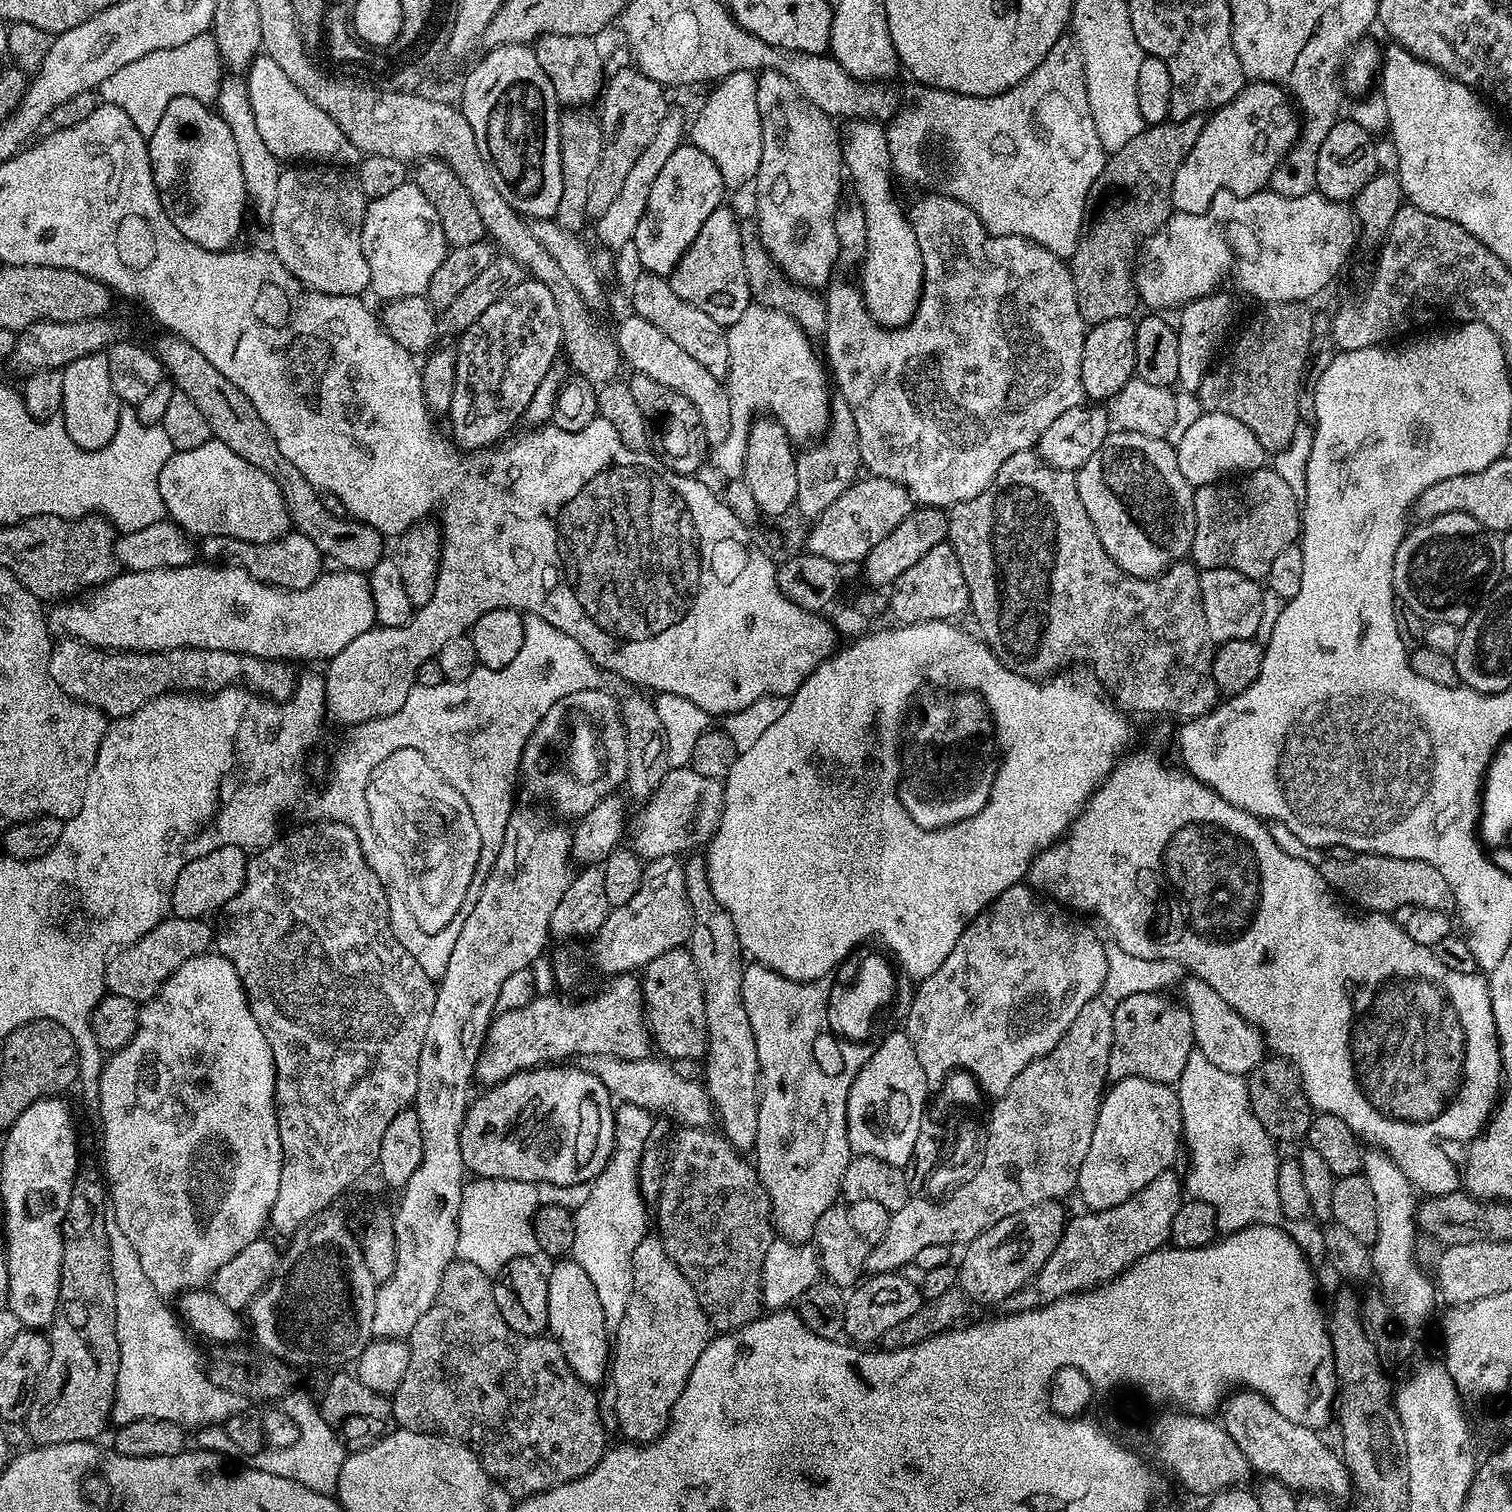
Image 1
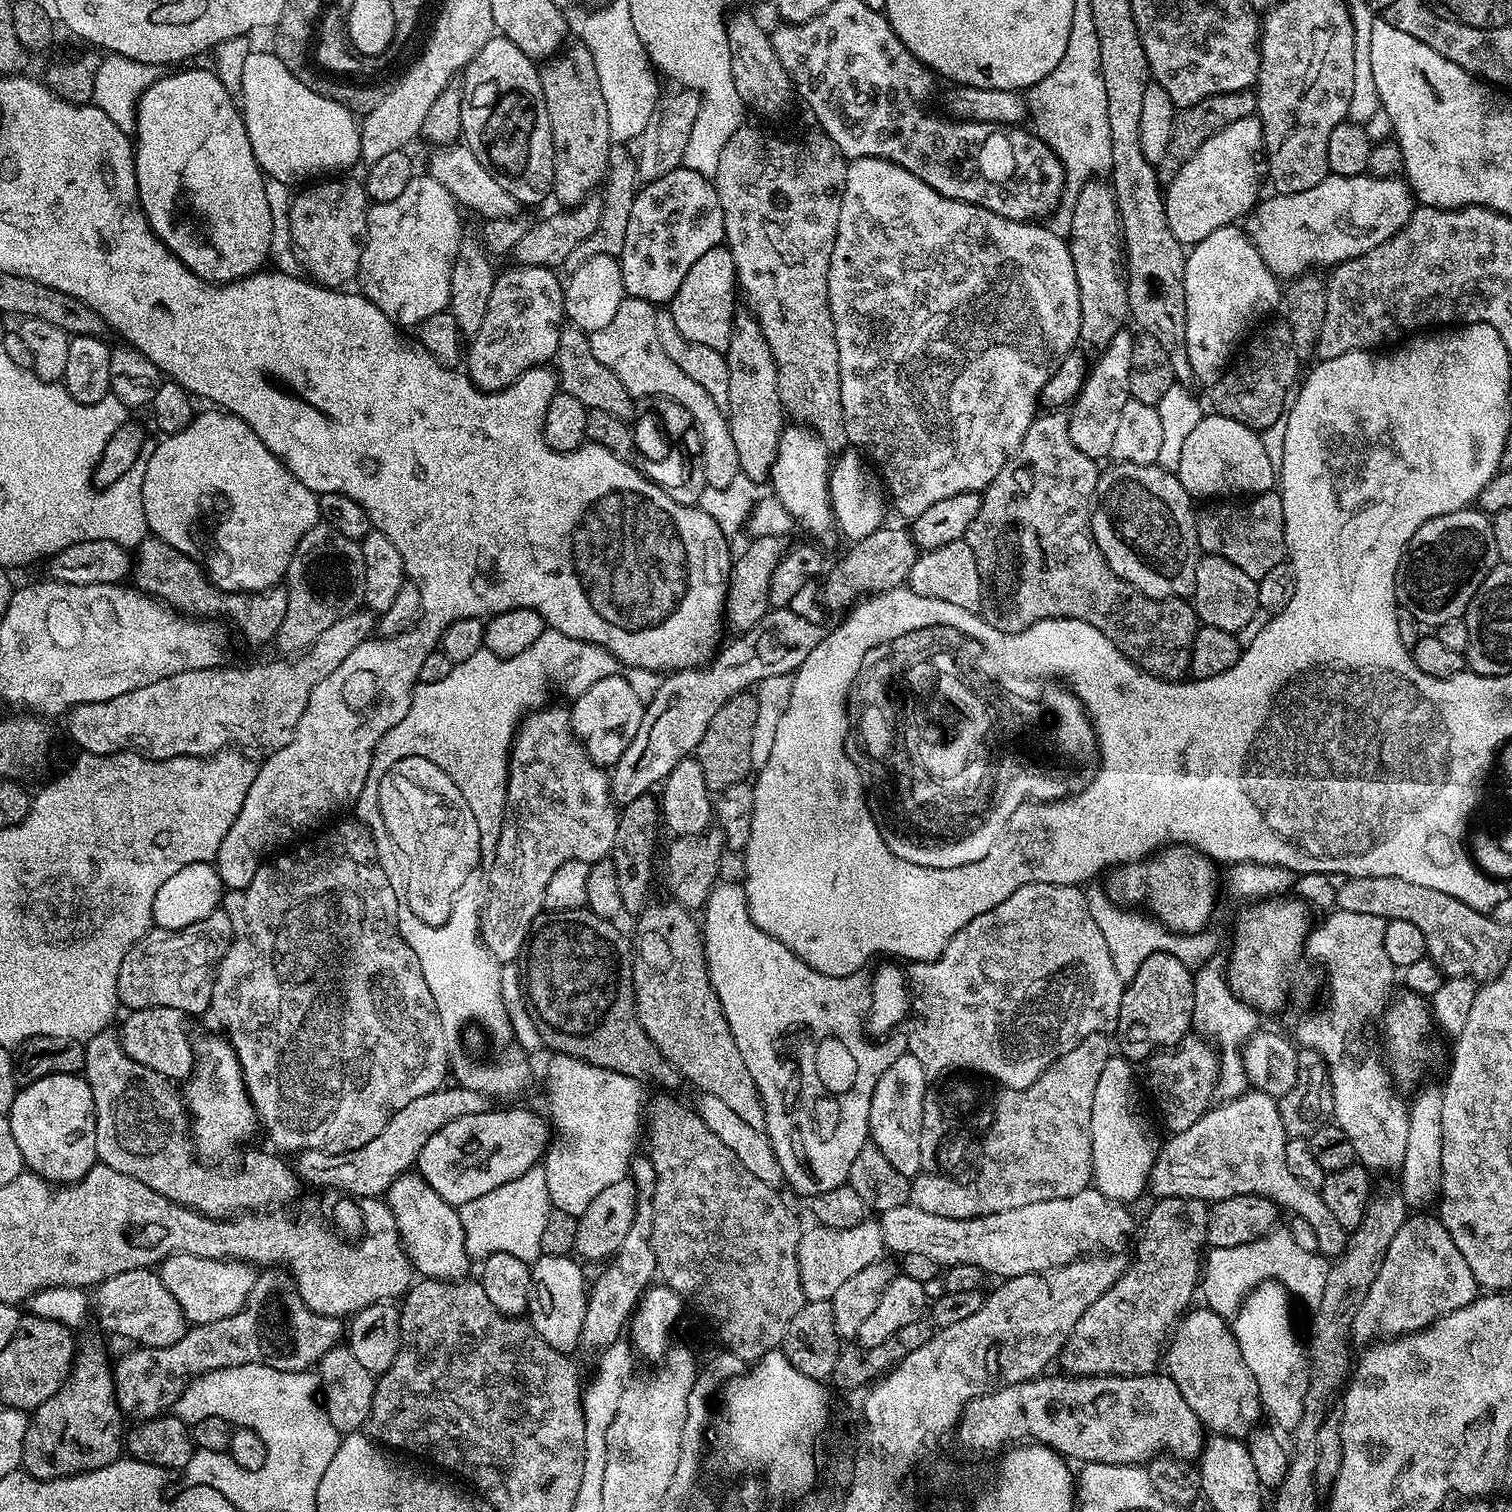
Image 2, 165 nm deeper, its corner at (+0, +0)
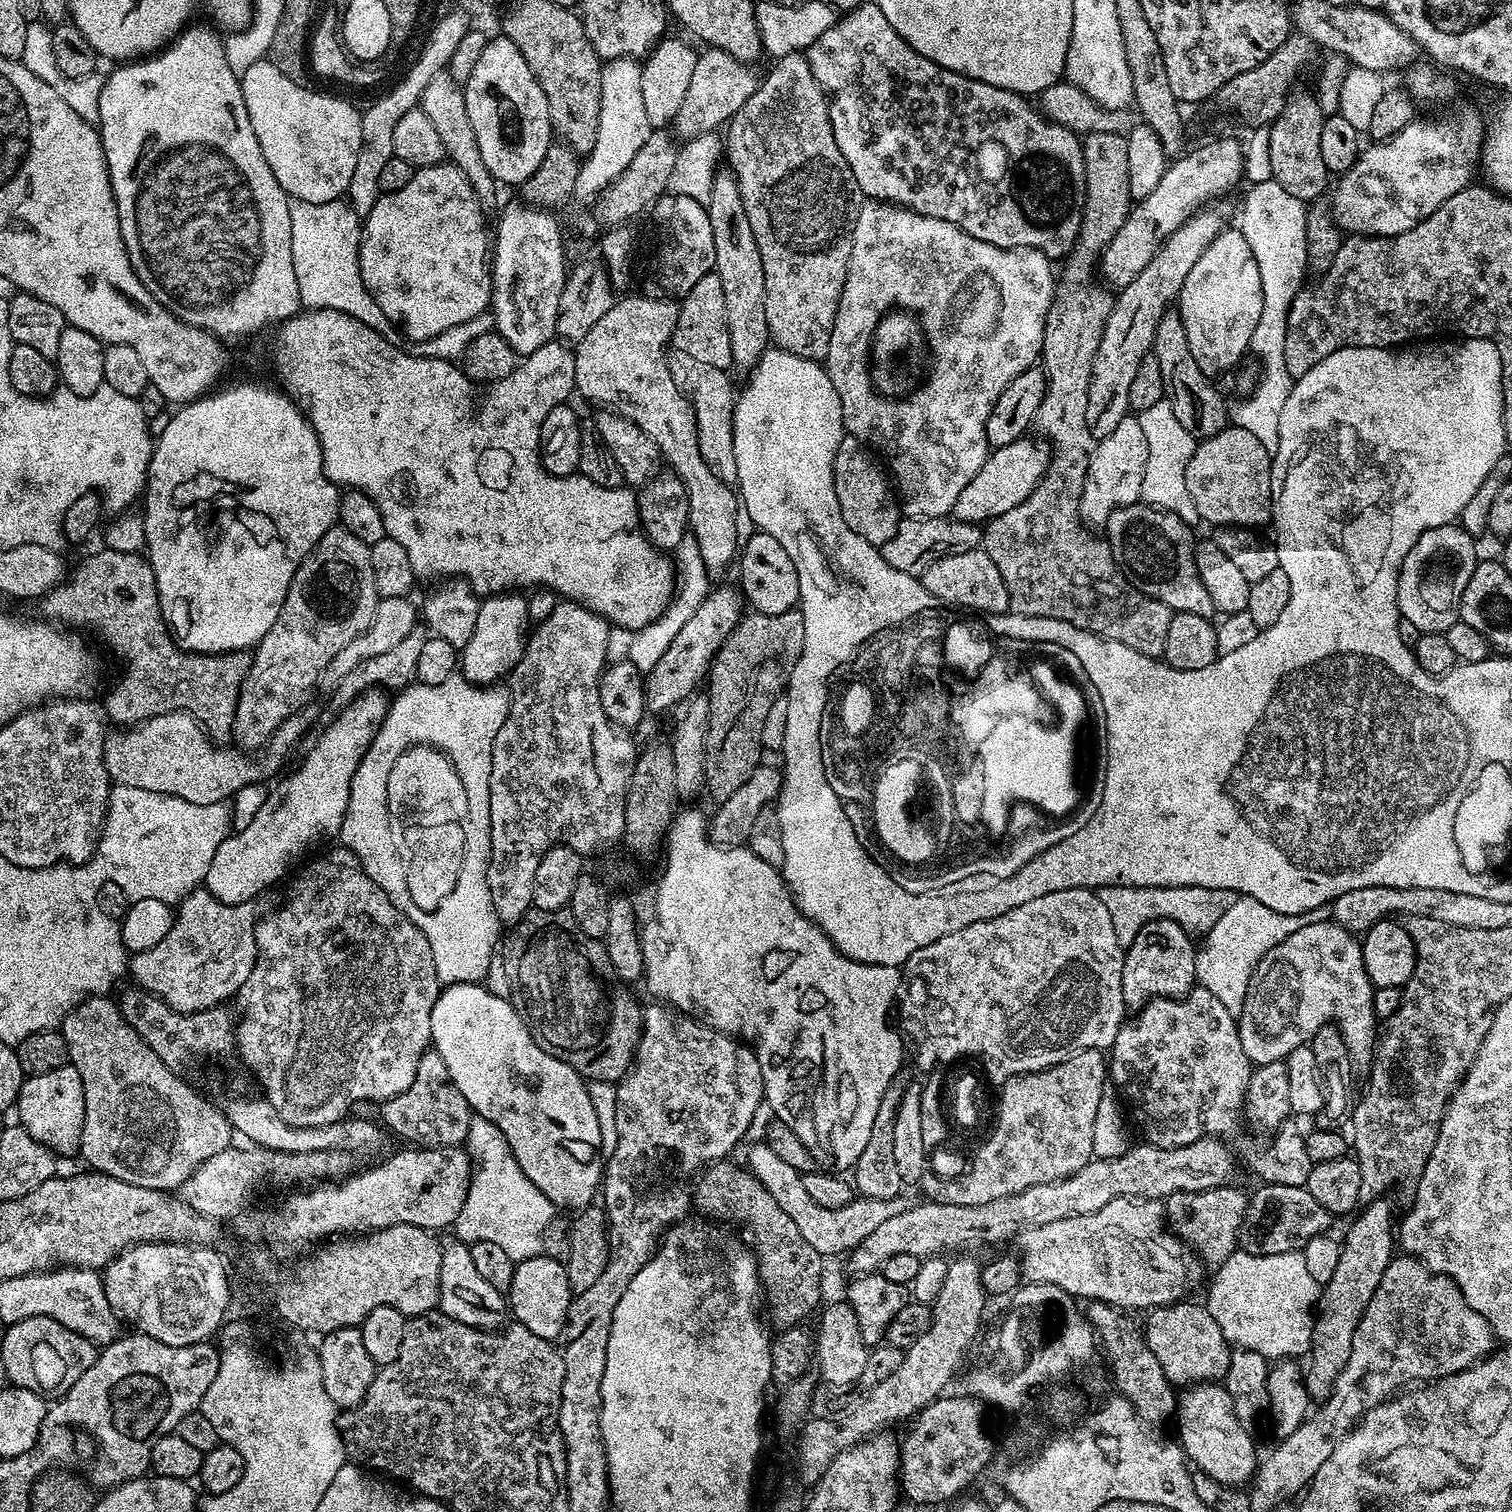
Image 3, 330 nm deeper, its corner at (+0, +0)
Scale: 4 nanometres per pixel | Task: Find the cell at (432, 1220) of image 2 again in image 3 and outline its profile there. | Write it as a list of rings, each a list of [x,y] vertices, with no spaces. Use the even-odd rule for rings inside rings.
[[[450,1238],[448,1241],[445,1239],[440,1253],[442,1254],[442,1274],[438,1274],[439,1311],[471,1328],[499,1330],[505,1327],[510,1316],[505,1293],[494,1290],[494,1286],[490,1286],[490,1282],[485,1282],[482,1274],[478,1274],[478,1269],[474,1267],[474,1261],[470,1258],[469,1245],[457,1238]]]

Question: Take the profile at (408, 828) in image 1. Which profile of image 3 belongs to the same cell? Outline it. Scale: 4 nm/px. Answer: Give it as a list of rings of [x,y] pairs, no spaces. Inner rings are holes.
[[[460,822],[412,826],[405,836],[402,836],[402,840],[408,851],[405,876],[410,898],[417,903],[419,909],[432,912],[456,888],[457,880],[461,875],[462,858],[465,856],[464,827]]]

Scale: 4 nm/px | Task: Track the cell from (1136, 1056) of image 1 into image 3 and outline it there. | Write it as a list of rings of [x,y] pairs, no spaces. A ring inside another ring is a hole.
[[[1155,920],[1130,942],[1122,966],[1122,998],[1128,1010],[1139,1010],[1152,1000],[1178,1000],[1188,995],[1196,984],[1196,950],[1193,937],[1178,922]]]

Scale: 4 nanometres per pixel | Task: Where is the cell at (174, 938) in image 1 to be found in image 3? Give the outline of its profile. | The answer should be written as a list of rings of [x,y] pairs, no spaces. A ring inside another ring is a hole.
[[[201,886],[195,892],[191,892],[189,896],[179,901],[178,907],[174,912],[172,921],[172,929],[170,934],[166,934],[166,938],[162,938],[162,942],[158,942],[158,946],[150,946],[150,950],[142,950],[135,953],[130,960],[130,976],[133,976],[135,987],[143,988],[144,991],[154,994],[162,1002],[166,1002],[174,1010],[179,1012],[205,1012],[207,1008],[221,1007],[225,1002],[239,993],[240,987],[246,982],[246,978],[250,978],[250,972],[254,970],[256,965],[256,926],[258,916],[252,913],[254,910],[252,904],[227,904],[226,902],[218,902],[218,898],[214,898],[214,894],[210,894],[207,888]]]

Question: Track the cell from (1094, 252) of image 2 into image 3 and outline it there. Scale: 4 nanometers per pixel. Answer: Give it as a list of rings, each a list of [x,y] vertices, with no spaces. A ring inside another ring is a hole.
[[[1092,132],[1083,137],[1082,143],[1084,145],[1084,169],[1086,170],[1086,198],[1084,199],[1084,213],[1082,214],[1082,226],[1080,233],[1076,239],[1076,243],[1072,245],[1072,251],[1067,253],[1066,259],[1063,261],[1064,273],[1059,273],[1058,283],[1056,286],[1056,294],[1052,302],[1052,308],[1048,311],[1048,321],[1044,327],[1044,346],[1042,349],[1042,367],[1047,379],[1048,385],[1044,391],[1042,398],[1042,406],[1038,406],[1036,411],[1036,419],[1034,421],[1034,428],[1047,443],[1050,445],[1050,463],[1046,474],[1040,479],[1040,485],[1030,494],[1030,498],[1026,498],[1026,502],[1022,502],[1018,506],[1014,506],[1014,510],[1006,510],[1006,514],[1002,514],[998,518],[987,521],[982,528],[982,547],[986,554],[990,554],[990,559],[998,566],[998,574],[1002,574],[1002,582],[1006,582],[1006,590],[1008,591],[1008,606],[1015,615],[1018,616],[1041,616],[1042,618],[1054,618],[1062,622],[1070,622],[1074,626],[1078,626],[1087,632],[1093,632],[1096,636],[1105,636],[1108,640],[1114,642],[1122,642],[1126,646],[1130,646],[1130,650],[1138,650],[1138,654],[1146,654],[1147,656],[1154,656],[1157,658],[1163,657],[1164,647],[1166,646],[1166,629],[1170,627],[1170,622],[1173,618],[1173,611],[1167,608],[1162,602],[1158,602],[1154,598],[1150,598],[1146,594],[1142,594],[1120,571],[1116,564],[1116,559],[1112,557],[1112,548],[1107,542],[1107,539],[1096,536],[1091,536],[1089,529],[1086,527],[1083,520],[1080,518],[1080,495],[1082,494],[1082,486],[1086,482],[1086,470],[1090,466],[1090,458],[1093,450],[1096,449],[1097,437],[1090,434],[1090,430],[1086,426],[1086,402],[1090,394],[1090,378],[1092,377],[1092,367],[1094,366],[1094,358],[1098,354],[1098,346],[1102,342],[1102,330],[1106,326],[1106,322],[1112,313],[1112,305],[1114,303],[1114,296],[1111,291],[1103,283],[1102,285],[1096,281],[1098,279],[1098,265],[1100,263],[1100,256],[1104,248],[1114,238],[1114,234],[1118,234],[1118,230],[1122,230],[1122,222],[1126,222],[1129,212],[1132,211],[1134,203],[1132,195],[1130,194],[1130,173],[1128,166],[1128,158],[1126,158],[1126,146],[1128,145],[1127,136],[1119,136],[1116,133],[1096,133]]]

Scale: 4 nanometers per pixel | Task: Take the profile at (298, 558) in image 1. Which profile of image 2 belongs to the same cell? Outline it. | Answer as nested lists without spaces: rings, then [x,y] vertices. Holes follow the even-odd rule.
[[[151,534],[134,550],[130,580],[146,595],[154,596],[168,607],[193,618],[233,620],[248,644],[275,641],[276,631],[282,626],[282,618],[286,618],[288,593],[283,587],[268,588],[265,592],[222,592],[205,576],[199,564]]]

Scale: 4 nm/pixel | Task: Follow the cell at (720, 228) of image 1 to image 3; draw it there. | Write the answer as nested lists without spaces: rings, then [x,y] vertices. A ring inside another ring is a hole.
[[[715,271],[706,274],[706,278],[698,278],[698,283],[679,301],[678,322],[672,331],[671,347],[682,354],[690,354],[697,362],[704,362],[706,366],[714,366],[725,370],[733,367],[730,354],[730,330],[726,326],[726,297],[722,291],[722,278],[718,278]]]

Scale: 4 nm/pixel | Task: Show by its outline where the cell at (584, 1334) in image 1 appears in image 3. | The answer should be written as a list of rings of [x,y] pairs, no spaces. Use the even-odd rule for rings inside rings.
[[[543,1254],[517,1263],[514,1282],[510,1282],[506,1299],[515,1323],[526,1326],[526,1330],[538,1334],[538,1338],[559,1341],[564,1336],[564,1324],[568,1321],[568,1311],[574,1299],[567,1267]]]

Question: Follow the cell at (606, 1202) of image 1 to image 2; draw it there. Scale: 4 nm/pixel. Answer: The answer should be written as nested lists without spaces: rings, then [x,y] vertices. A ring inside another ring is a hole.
[[[627,1339],[614,1341],[604,1348],[599,1356],[596,1372],[590,1384],[585,1385],[581,1397],[586,1422],[586,1454],[583,1455],[582,1486],[579,1488],[579,1501],[583,1505],[595,1505],[600,1501],[607,1465],[607,1433],[610,1424],[614,1422],[619,1403],[622,1402],[622,1394],[630,1378],[628,1376],[634,1368],[634,1350]]]

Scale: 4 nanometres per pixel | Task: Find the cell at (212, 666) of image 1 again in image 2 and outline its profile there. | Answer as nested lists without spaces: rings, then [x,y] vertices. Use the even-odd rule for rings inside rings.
[[[361,610],[338,618],[330,630],[322,630],[305,652],[287,664],[287,659],[268,660],[249,668],[217,666],[186,670],[151,686],[118,694],[110,702],[77,704],[67,713],[68,736],[80,752],[113,756],[115,752],[139,752],[150,760],[175,756],[215,756],[229,746],[245,753],[271,754],[282,750],[294,738],[302,712],[314,694],[314,686],[345,660],[346,654],[369,639],[378,620],[371,611]]]

